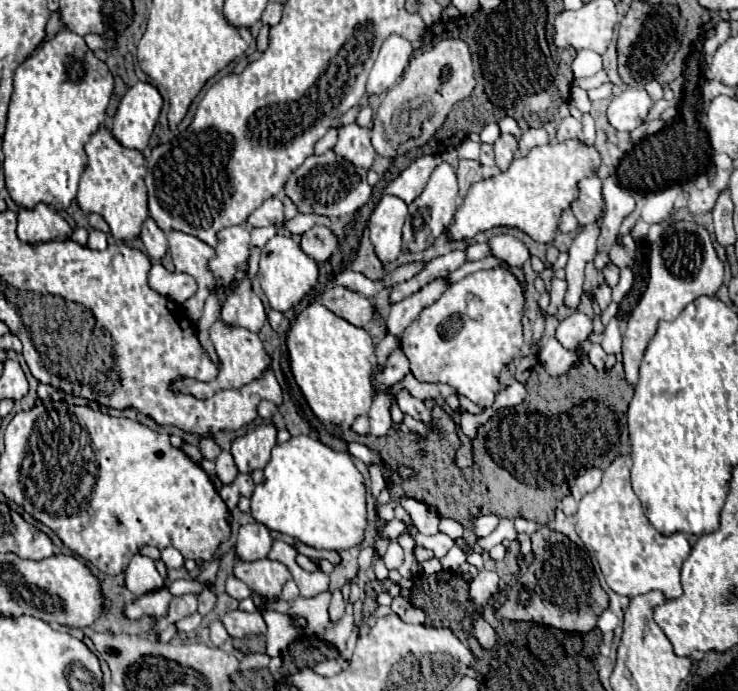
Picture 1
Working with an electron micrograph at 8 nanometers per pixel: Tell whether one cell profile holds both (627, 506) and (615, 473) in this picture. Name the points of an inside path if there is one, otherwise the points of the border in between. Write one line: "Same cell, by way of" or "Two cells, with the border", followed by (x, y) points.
Same cell, by way of (617, 490)

